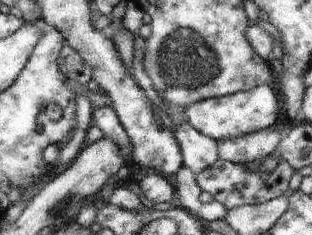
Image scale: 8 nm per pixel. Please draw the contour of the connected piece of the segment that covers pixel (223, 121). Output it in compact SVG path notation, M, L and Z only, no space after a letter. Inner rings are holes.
M262 84L250 91L239 91L222 97L195 101L187 105L184 112L187 114L189 124L197 132L219 142L224 138L237 138L272 126L273 122L277 120L279 100L269 86Z

